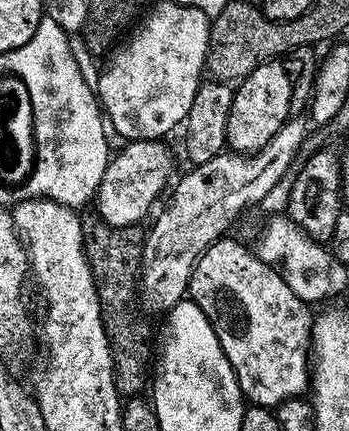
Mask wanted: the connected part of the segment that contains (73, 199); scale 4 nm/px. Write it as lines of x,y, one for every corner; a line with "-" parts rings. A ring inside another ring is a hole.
46,63
46,67
34,67
30,75
20,77
28,85
26,98
30,100
34,122
34,164
24,184
25,198
51,199
65,207
82,209
89,199
91,202
97,196
98,186
112,158
110,143
106,140
108,127
104,122
104,112
96,98
95,88
91,86
86,90
86,99
82,99
82,95
74,91
74,87
54,87
54,63

